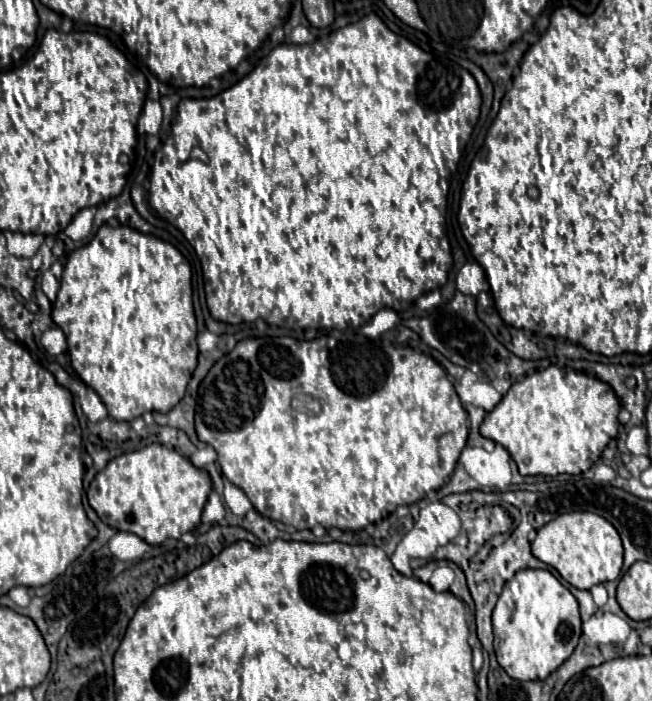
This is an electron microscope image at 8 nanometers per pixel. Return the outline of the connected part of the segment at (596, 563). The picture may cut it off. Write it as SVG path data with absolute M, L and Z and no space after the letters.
M589 511L565 513L565 515L559 515L557 519L545 523L537 531L537 539L531 543L531 551L539 561L553 567L569 585L573 585L577 589L591 589L593 585L615 581L621 573L621 567L623 567L623 545L621 545L619 533L615 531L615 527L607 519L603 519L595 513L589 513Z

